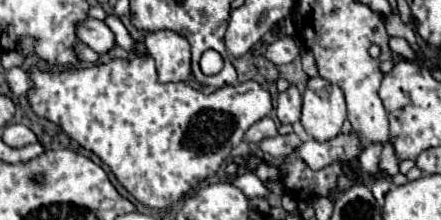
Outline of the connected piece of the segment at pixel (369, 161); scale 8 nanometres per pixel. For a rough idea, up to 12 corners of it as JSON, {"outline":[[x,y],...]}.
{"outline":[[374,143],[362,149],[360,171],[374,173],[382,143]]}

